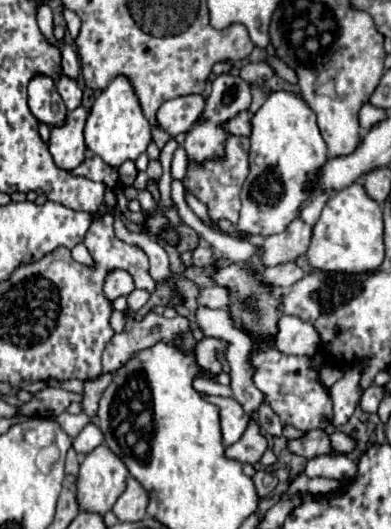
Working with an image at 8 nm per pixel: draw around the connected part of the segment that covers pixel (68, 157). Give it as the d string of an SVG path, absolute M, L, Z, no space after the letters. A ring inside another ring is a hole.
M78 106L74 112L68 112L64 128L50 130L50 154L58 168L72 172L86 162L86 142L84 142L84 124L90 110Z

